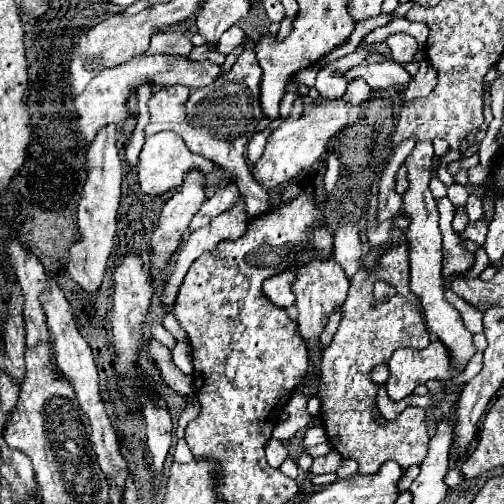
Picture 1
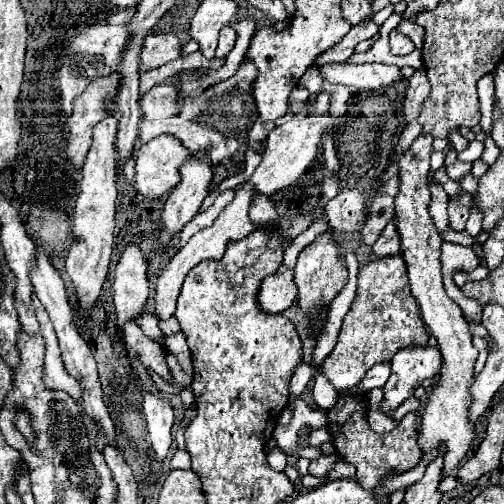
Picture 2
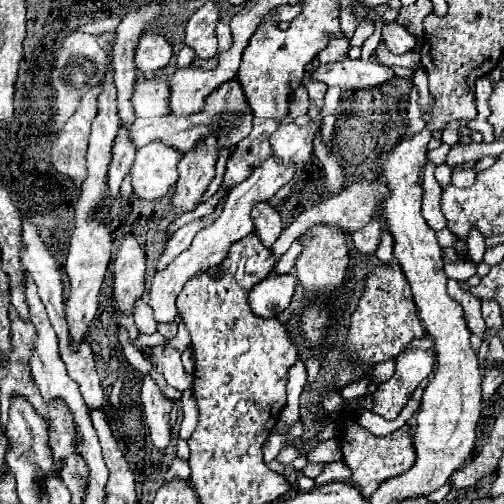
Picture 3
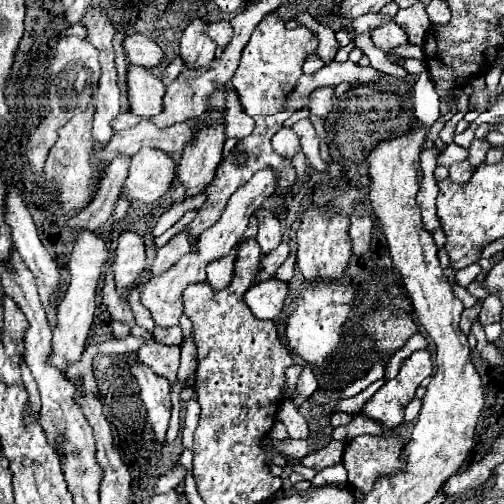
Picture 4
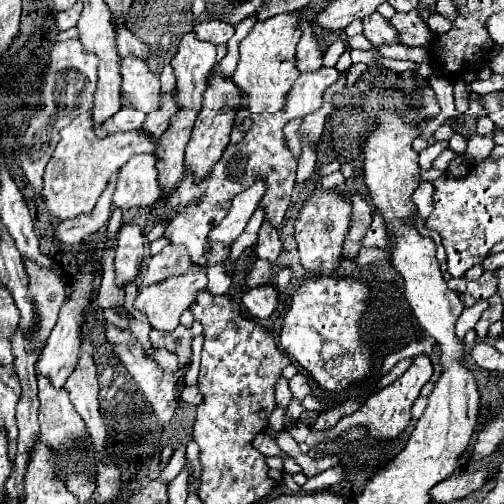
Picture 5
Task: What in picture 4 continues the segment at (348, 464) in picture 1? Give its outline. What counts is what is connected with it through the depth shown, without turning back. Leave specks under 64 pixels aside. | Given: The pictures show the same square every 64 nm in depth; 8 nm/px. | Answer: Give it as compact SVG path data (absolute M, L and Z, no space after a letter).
M336 464L332 468L326 468L322 472L318 472L312 482L310 482L314 488L320 488L320 486L344 486L346 484L346 470L342 468L342 464Z

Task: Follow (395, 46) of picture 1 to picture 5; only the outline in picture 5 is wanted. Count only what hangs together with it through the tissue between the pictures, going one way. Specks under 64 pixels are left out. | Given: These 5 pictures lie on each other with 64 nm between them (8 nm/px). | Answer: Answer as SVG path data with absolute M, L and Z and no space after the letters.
M372 12L372 16L368 16L368 20L362 20L362 26L364 26L364 36L374 44L374 46L380 46L380 44L394 44L394 40L398 42L396 38L396 30L392 26L388 26L386 18L382 18L378 12Z

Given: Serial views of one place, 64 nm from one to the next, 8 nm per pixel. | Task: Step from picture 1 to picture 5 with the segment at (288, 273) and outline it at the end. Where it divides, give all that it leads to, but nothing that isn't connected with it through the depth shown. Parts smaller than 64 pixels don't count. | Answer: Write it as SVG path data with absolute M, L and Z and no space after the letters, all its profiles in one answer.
M258 286L246 290L242 296L242 304L256 320L266 320L278 306L278 292L274 286Z

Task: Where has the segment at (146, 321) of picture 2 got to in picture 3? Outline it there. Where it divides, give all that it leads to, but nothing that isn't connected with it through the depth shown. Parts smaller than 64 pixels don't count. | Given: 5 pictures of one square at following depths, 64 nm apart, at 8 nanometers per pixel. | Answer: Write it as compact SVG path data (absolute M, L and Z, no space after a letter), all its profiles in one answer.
M136 300L134 320L136 320L136 326L142 334L154 334L156 332L156 320L152 316L152 308L144 300Z

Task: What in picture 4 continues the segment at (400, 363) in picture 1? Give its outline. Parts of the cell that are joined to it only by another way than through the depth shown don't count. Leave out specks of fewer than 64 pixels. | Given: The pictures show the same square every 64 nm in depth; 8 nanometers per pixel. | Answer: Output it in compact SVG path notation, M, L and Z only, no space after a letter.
M428 350L412 352L402 362L402 368L394 380L388 380L364 406L362 412L366 418L378 420L384 430L394 430L404 422L404 408L414 398L416 388L424 378L432 374L432 360Z

